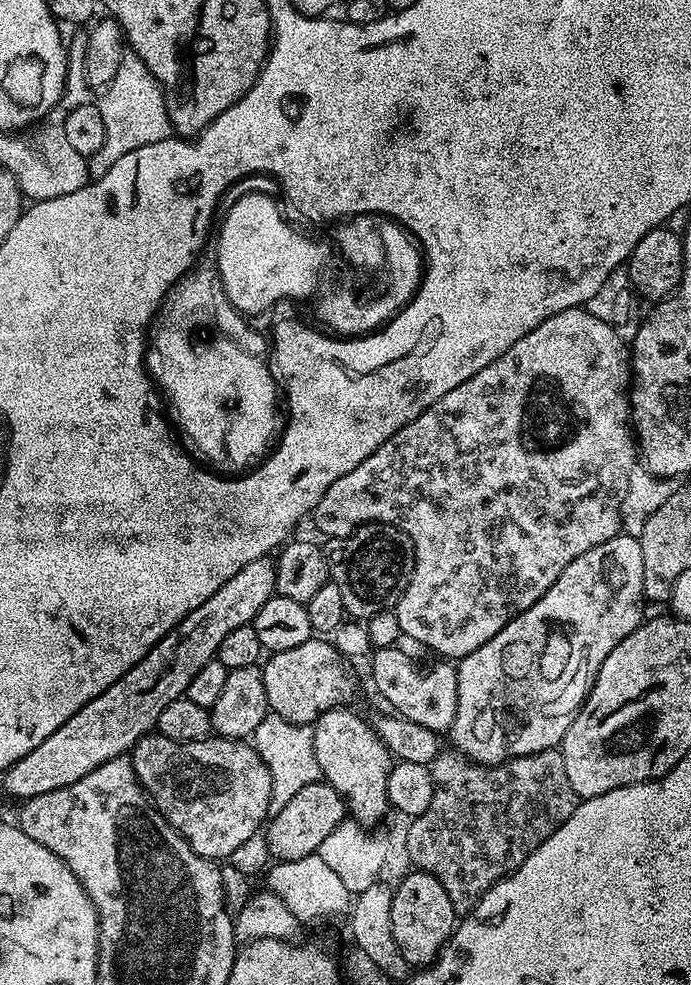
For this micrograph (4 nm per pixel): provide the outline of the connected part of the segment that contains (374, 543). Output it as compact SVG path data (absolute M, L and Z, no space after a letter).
M366 524L348 536L329 539L326 555L331 583L336 584L338 591L342 593L345 613L357 622L367 622L374 614L395 609L410 582L410 574L414 574L416 561L412 539L392 524Z

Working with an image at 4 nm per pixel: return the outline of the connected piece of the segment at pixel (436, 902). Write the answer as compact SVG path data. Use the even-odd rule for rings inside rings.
M412 870L402 878L392 893L390 906L394 941L411 966L427 966L439 956L452 933L456 931L458 913L450 902L450 894L442 890L442 882L430 874Z

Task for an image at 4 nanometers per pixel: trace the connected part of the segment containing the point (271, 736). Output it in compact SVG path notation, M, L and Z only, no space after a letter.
M269 711L262 722L258 722L258 730L254 730L250 743L266 762L266 770L270 770L270 786L272 787L272 808L286 806L302 786L321 783L322 777L318 758L314 755L313 725L286 722L277 712Z

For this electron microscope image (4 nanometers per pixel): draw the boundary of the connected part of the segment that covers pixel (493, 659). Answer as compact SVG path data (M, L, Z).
M635 535L615 536L574 558L530 610L518 614L486 646L478 646L474 654L466 654L456 664L458 710L450 737L453 746L464 755L461 757L474 764L501 764L556 748L566 730L570 730L570 722L580 713L602 662L622 638L641 624L644 607L642 546Z

